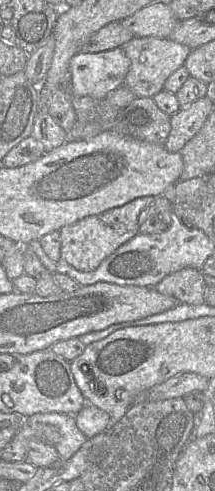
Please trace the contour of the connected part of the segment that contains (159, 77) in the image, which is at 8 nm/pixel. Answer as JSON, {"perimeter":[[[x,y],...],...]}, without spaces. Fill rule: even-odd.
{"perimeter":[[[134,37],[127,42],[123,49],[131,64],[125,77],[124,84],[135,97],[153,97],[164,88],[167,78],[178,68],[184,66],[191,49],[174,42],[170,38]]]}

